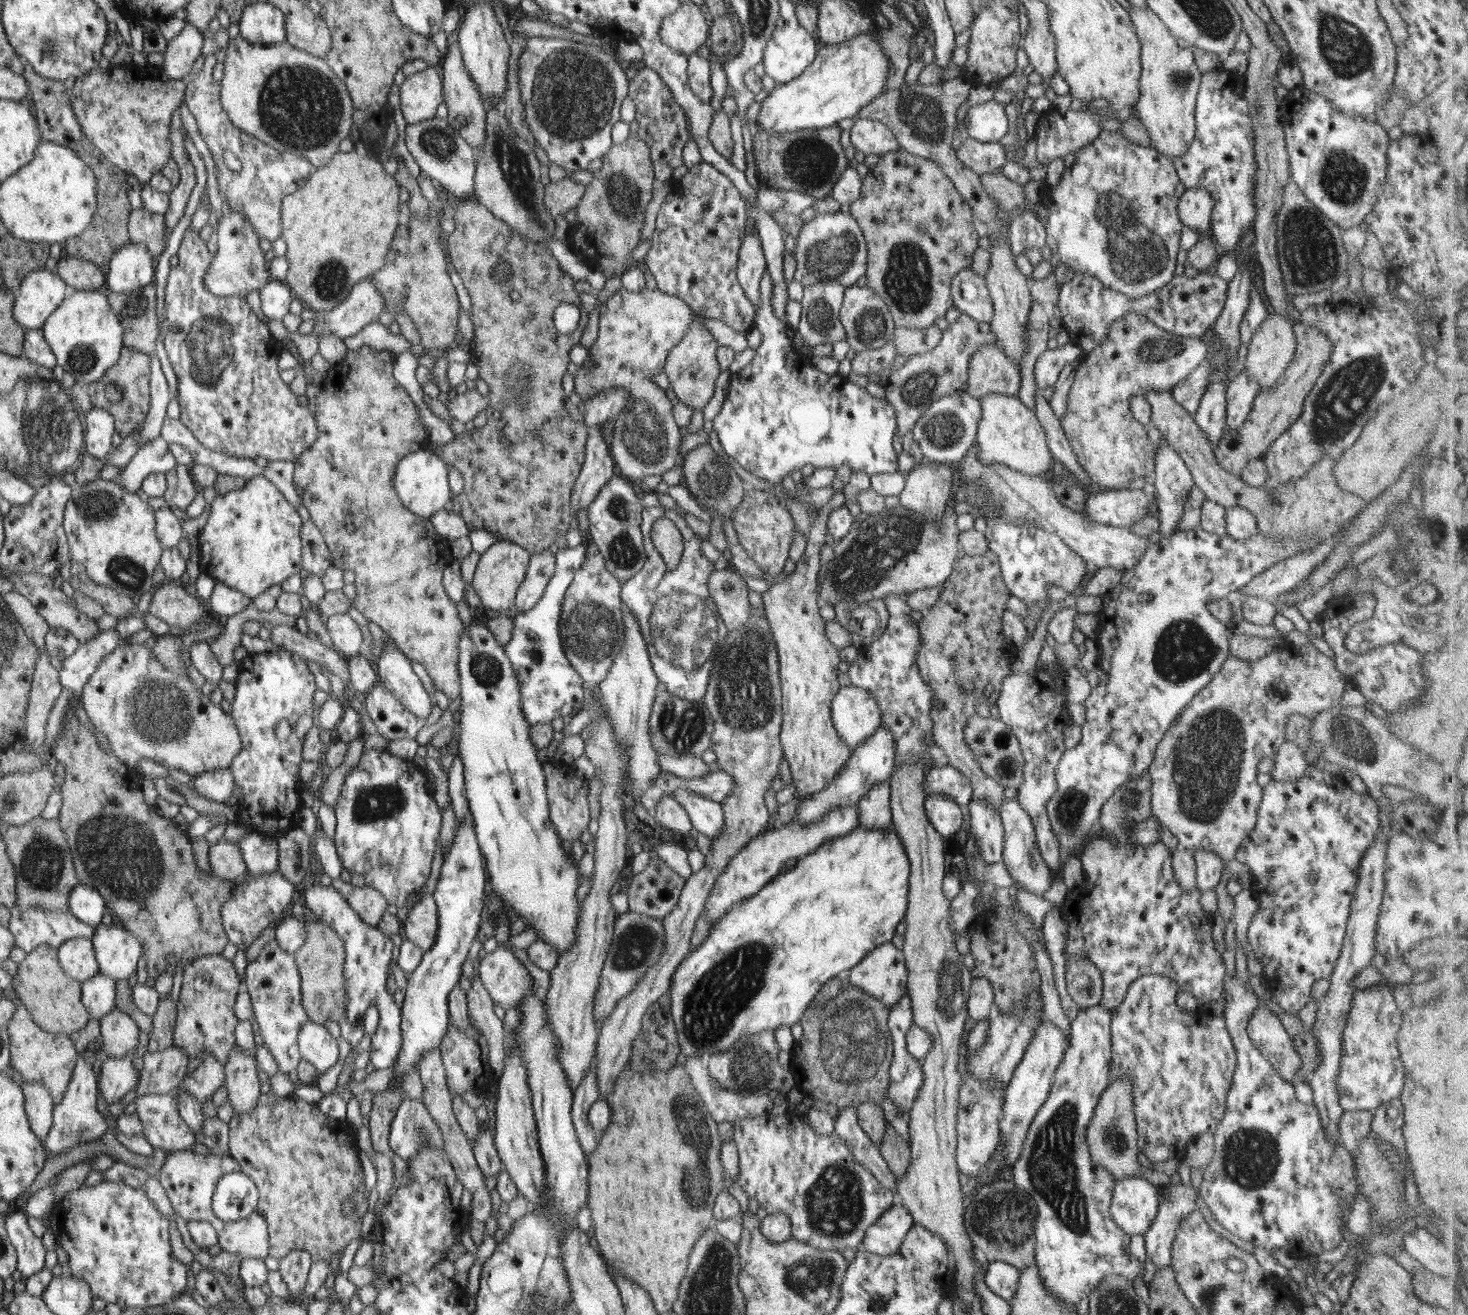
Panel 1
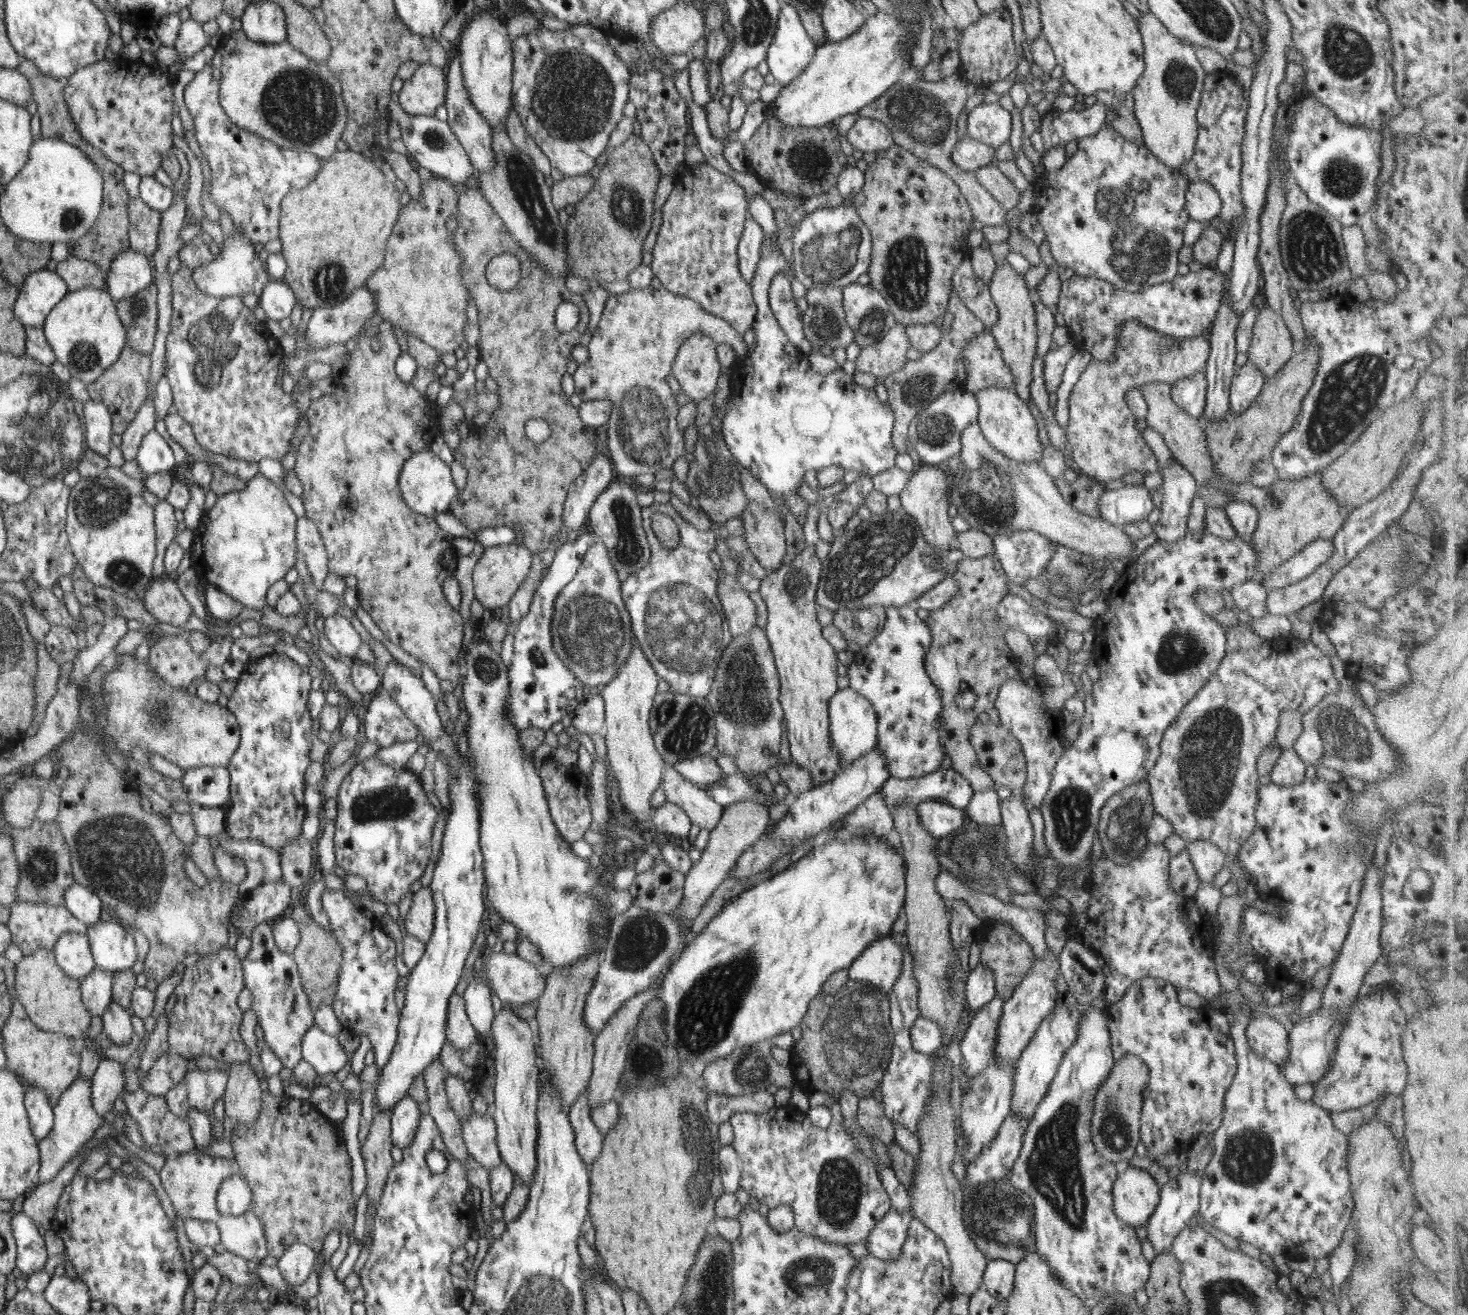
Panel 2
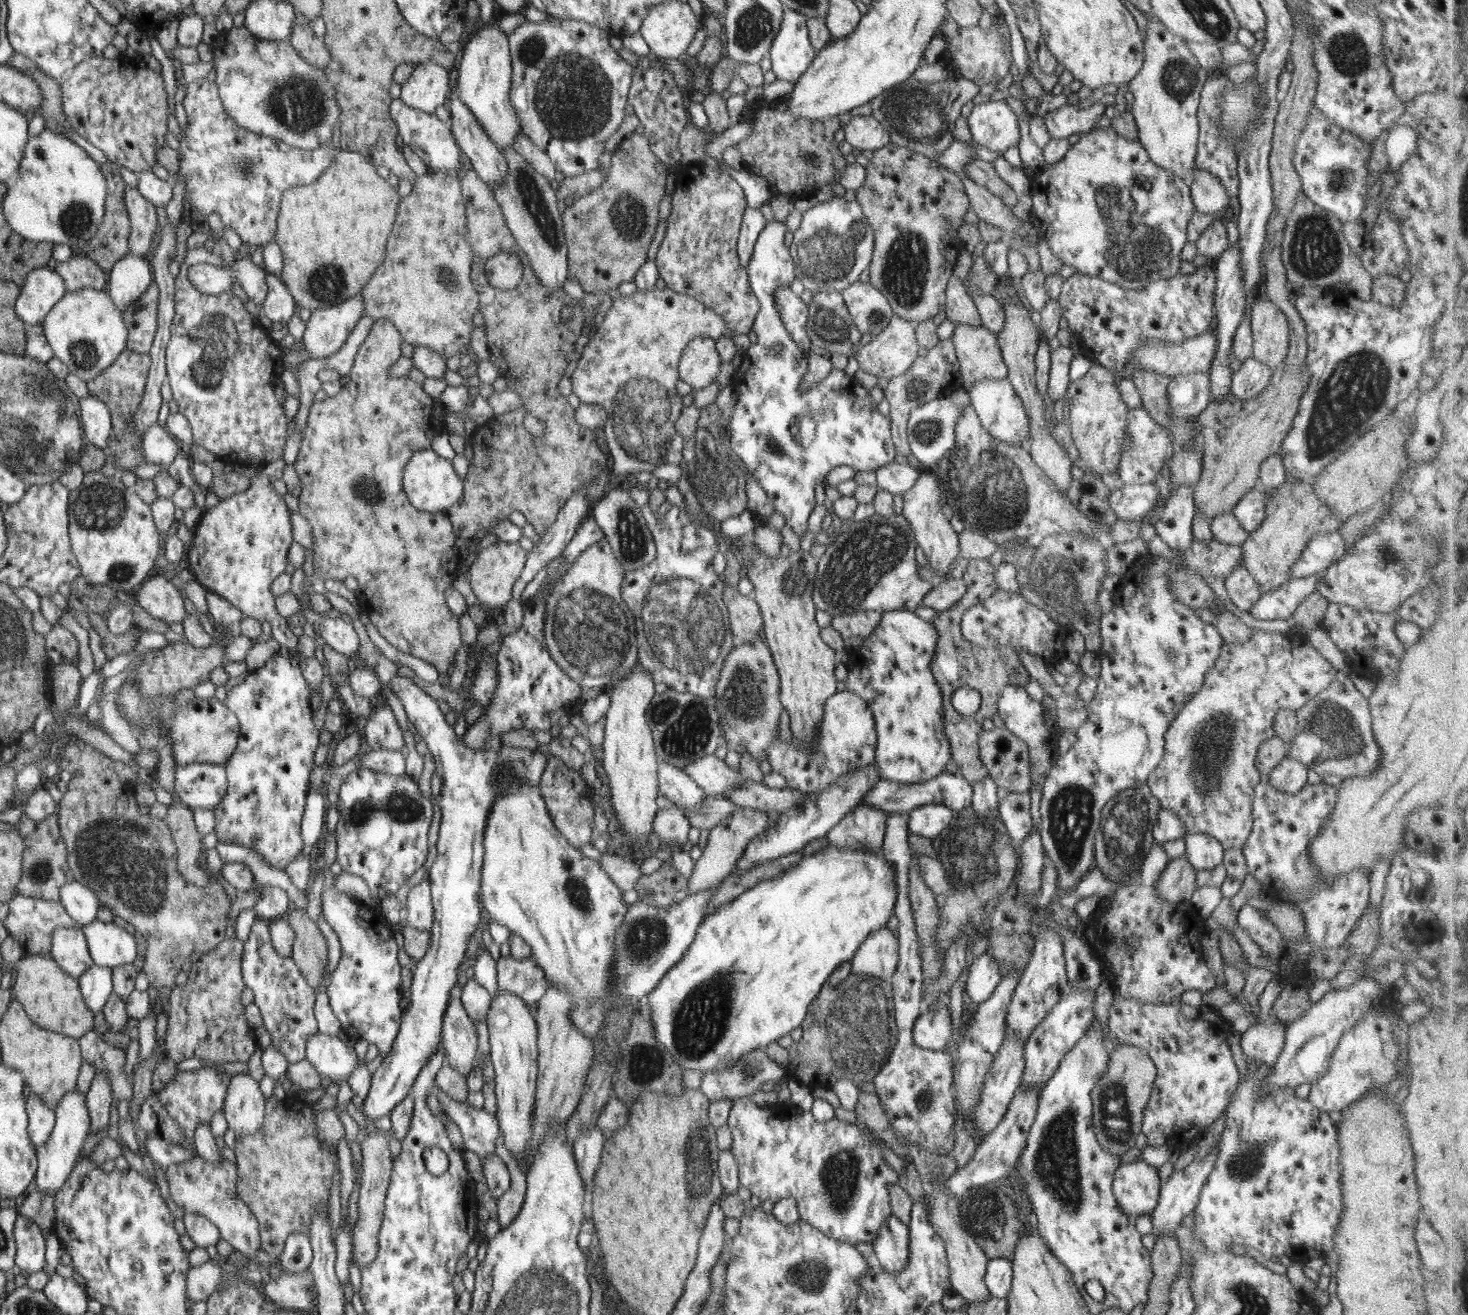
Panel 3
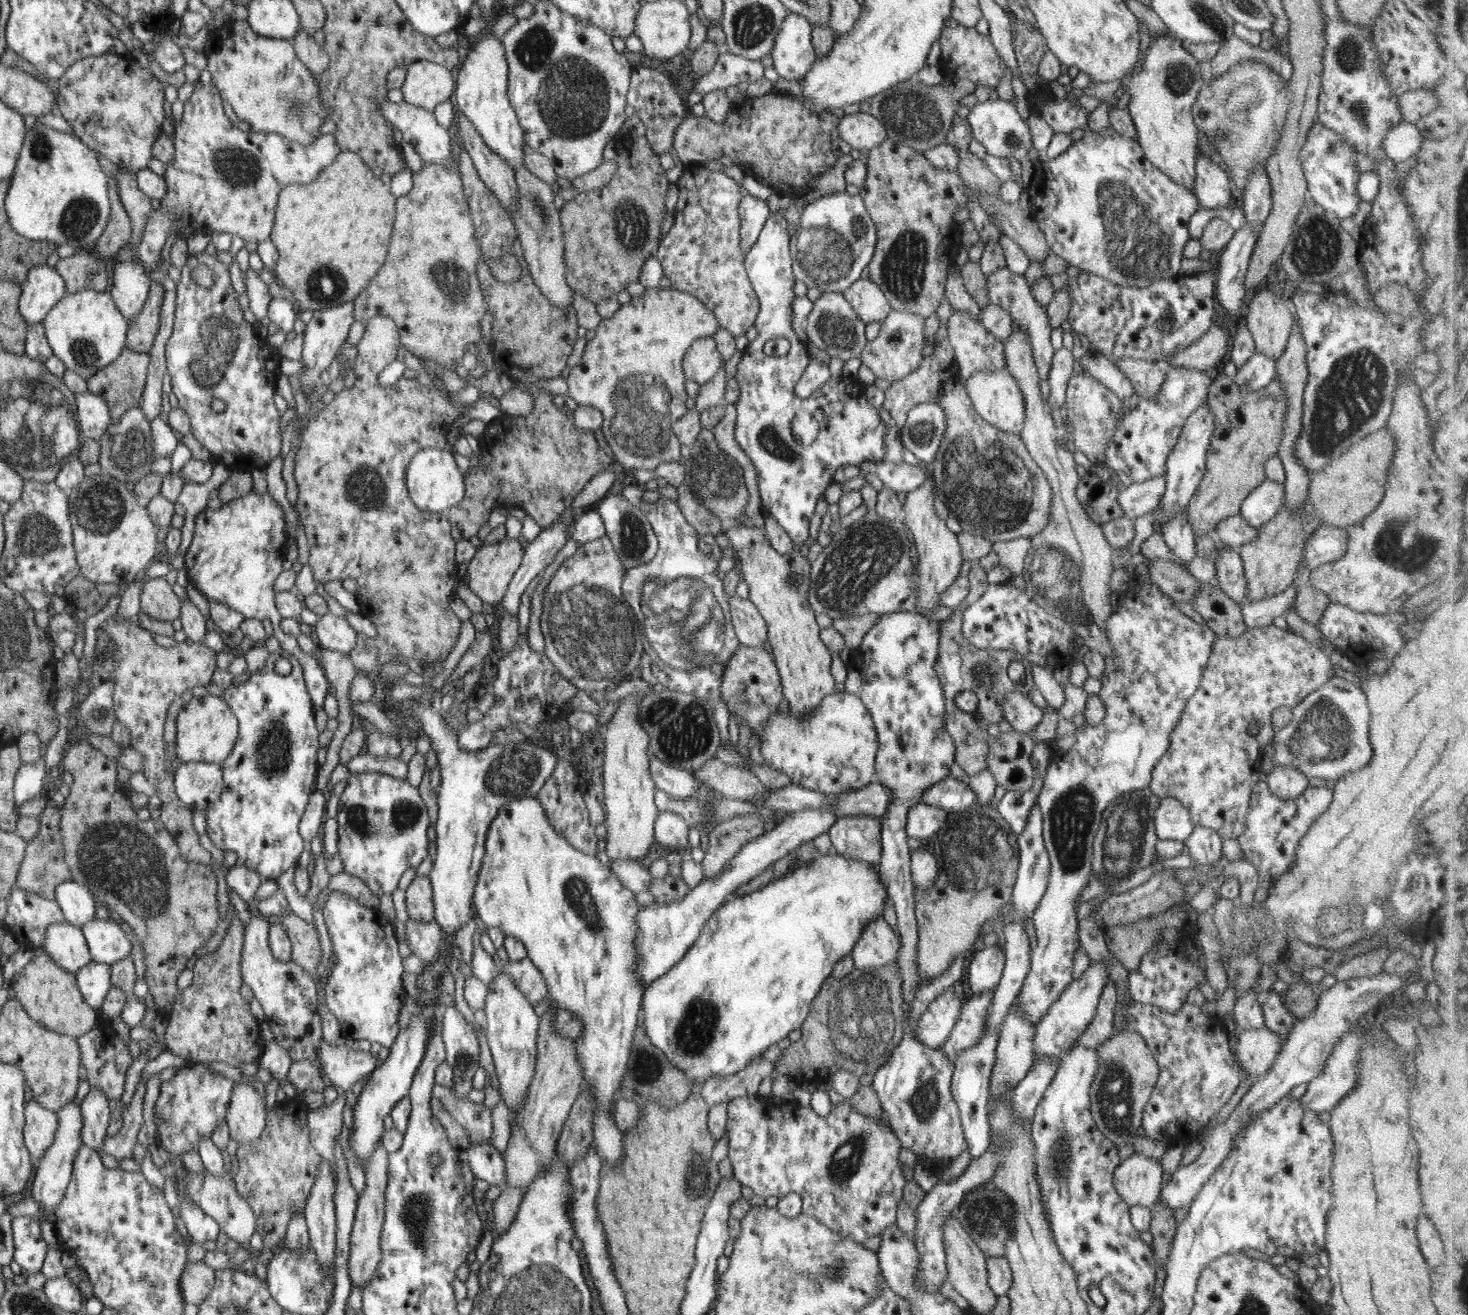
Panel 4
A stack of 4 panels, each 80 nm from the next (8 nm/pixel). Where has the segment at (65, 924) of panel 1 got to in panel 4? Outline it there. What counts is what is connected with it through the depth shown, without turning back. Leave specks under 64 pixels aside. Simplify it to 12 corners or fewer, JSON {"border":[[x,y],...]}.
{"border":[[12,891],[3,925],[41,952],[46,927],[68,921],[56,900]]}

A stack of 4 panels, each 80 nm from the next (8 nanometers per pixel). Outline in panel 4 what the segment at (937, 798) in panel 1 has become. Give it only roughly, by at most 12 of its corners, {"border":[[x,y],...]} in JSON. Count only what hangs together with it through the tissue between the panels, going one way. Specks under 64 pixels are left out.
{"border":[[920,802],[907,814],[907,836],[932,842],[944,809]]}

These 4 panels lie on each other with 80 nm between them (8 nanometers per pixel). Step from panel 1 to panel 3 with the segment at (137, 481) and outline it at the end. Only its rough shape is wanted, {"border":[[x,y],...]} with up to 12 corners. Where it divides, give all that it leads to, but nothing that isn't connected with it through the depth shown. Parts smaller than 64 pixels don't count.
{"border":[[160,424],[144,434],[144,460],[166,468],[180,445]]}

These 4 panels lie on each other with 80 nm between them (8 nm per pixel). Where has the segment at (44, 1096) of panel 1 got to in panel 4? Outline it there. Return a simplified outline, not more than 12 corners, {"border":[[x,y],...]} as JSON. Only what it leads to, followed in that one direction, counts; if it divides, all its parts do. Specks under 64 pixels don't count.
{"border":[[27,1106],[25,1143],[38,1165],[58,1130],[57,1113]]}

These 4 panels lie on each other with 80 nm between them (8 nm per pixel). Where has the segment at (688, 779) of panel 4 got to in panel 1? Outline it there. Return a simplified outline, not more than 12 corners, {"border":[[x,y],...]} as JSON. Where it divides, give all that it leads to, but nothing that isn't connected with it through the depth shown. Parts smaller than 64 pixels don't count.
{"border":[[690,789],[670,793],[710,840],[722,834],[721,803]]}

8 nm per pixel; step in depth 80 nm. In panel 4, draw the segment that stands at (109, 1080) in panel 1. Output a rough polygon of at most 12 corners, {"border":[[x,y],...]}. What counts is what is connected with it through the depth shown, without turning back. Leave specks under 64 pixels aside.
{"border":[[91,1088],[80,1108],[82,1146],[103,1148],[109,1098]]}

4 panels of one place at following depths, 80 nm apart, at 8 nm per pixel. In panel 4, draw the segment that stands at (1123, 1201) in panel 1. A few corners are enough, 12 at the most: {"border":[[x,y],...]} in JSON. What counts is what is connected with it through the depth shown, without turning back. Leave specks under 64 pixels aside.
{"border":[[1134,1152],[1113,1185],[1129,1207],[1161,1196],[1162,1165]]}

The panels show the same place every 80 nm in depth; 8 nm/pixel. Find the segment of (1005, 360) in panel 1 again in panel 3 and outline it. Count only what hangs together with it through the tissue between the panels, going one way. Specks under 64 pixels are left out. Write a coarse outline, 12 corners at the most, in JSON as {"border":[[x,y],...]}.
{"border":[[955,325],[962,387],[1007,378],[998,337]]}

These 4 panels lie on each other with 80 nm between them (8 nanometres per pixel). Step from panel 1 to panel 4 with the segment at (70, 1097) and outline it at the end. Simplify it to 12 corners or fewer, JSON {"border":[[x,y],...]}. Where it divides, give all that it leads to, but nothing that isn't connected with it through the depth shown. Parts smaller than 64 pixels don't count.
{"border":[[75,1099],[58,1130],[27,1195],[53,1213],[71,1182],[84,1116]]}

